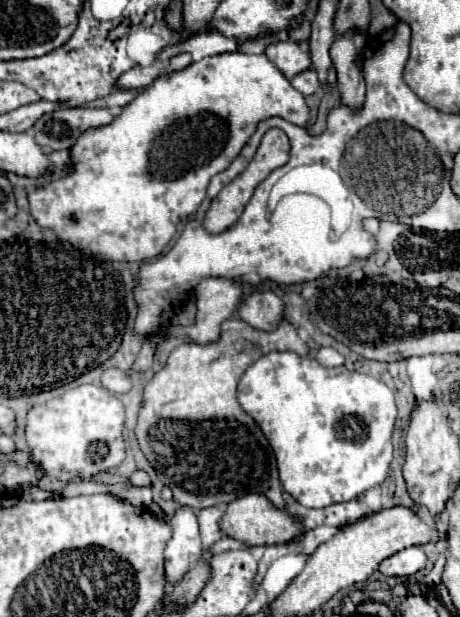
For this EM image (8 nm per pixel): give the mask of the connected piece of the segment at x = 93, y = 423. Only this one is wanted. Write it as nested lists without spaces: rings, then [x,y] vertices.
[[[81,385],[81,387],[65,391],[61,397],[55,397],[43,405],[33,407],[27,413],[25,439],[27,439],[27,447],[33,457],[33,463],[37,463],[49,477],[69,483],[73,479],[93,479],[97,473],[109,471],[111,467],[121,465],[125,459],[123,429],[125,429],[125,411],[119,397],[109,393],[105,387]]]

